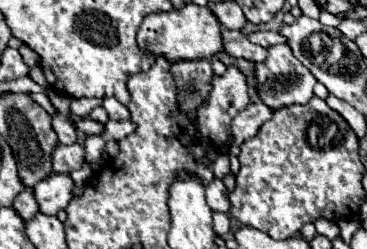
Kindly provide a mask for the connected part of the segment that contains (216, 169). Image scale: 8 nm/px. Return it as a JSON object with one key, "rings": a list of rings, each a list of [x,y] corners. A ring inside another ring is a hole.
{"rings":[[[221,152],[219,158],[215,160],[215,164],[213,164],[213,174],[215,174],[217,178],[223,178],[225,174],[229,174],[229,156],[227,156],[225,152]]]}

